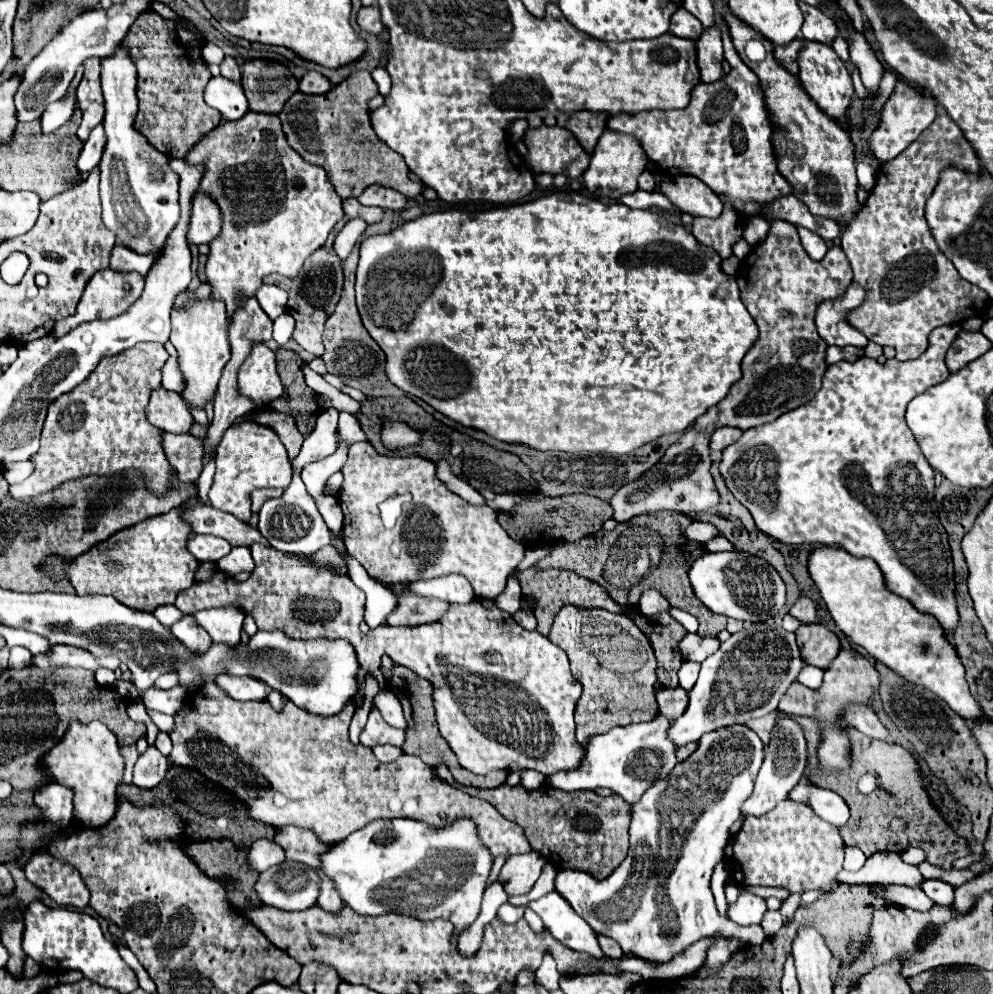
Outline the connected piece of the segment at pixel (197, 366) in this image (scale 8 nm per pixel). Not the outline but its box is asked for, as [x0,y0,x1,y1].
[171,298,231,410]

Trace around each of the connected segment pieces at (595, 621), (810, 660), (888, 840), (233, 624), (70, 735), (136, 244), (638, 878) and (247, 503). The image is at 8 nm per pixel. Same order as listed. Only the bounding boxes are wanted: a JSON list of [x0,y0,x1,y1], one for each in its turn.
[[549,606,657,744],[797,622,841,668],[797,718,971,870],[191,608,243,648],[43,722,123,828],[99,48,179,260],[555,724,767,962],[209,420,291,522]]

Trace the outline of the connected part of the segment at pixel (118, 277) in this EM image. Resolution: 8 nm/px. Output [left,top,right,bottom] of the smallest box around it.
[53,268,145,338]

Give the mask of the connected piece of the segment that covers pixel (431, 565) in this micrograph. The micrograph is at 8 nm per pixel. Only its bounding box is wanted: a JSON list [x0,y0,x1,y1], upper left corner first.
[339,442,525,600]

